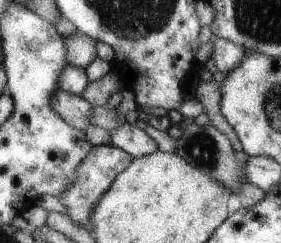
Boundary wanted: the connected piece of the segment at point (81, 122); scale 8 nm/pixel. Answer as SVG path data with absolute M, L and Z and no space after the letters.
M59 89L53 94L50 104L67 125L83 131L91 125L89 116L92 105L83 96Z

